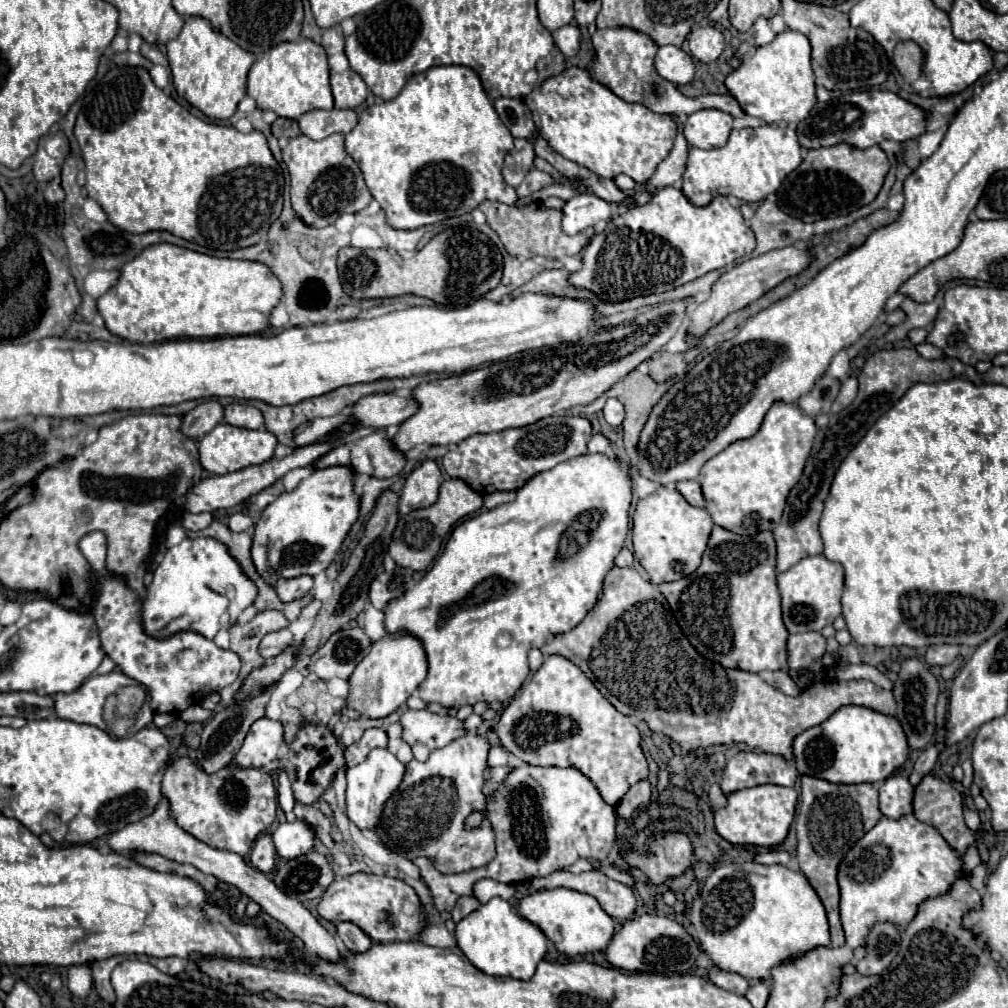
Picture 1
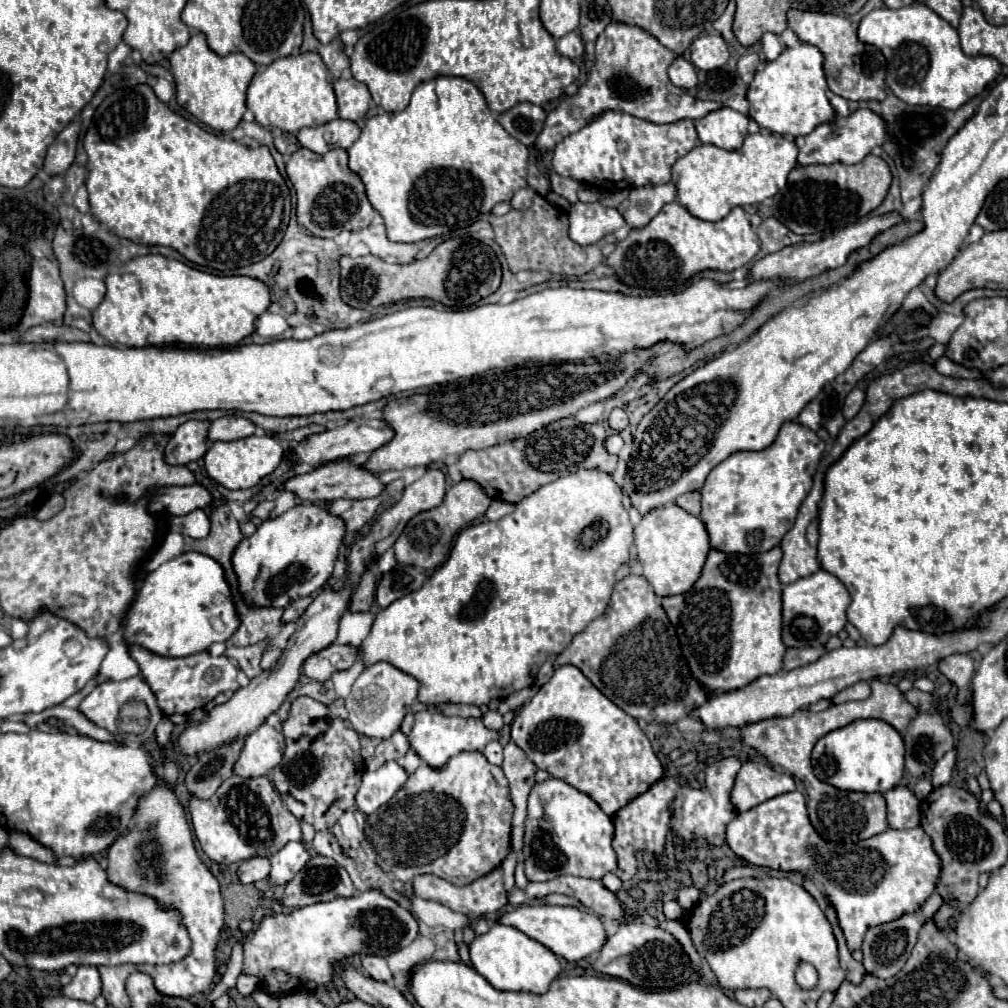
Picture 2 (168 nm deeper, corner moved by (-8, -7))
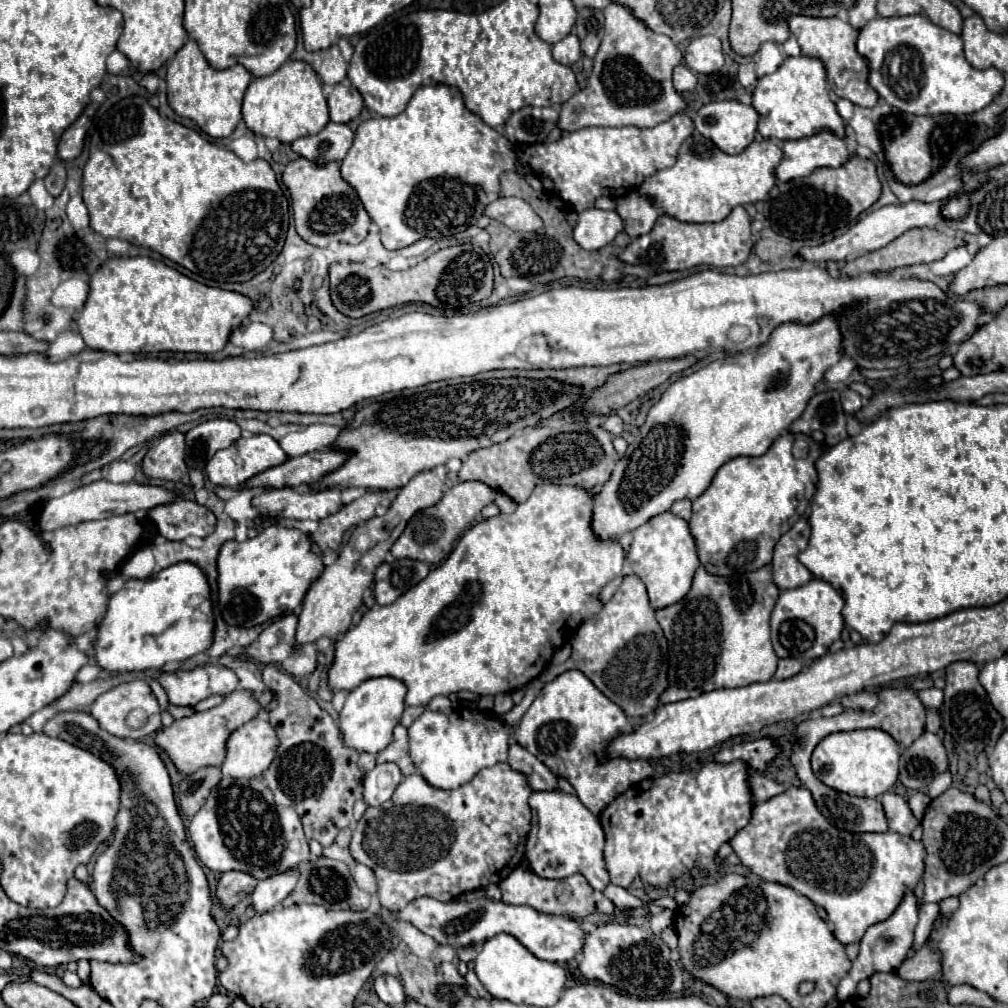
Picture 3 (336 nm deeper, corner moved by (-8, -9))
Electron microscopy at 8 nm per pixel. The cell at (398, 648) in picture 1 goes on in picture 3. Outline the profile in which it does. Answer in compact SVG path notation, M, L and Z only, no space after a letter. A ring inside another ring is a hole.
M395 677L367 679L359 687L355 687L349 693L349 697L347 697L347 701L339 713L345 745L349 745L357 751L367 751L367 753L383 751L391 743L393 729L403 715L405 693L407 693L405 683L395 679Z

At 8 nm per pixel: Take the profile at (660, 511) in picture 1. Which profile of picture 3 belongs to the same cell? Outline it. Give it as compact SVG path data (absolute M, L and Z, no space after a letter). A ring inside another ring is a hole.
M671 511L655 515L645 525L633 531L633 543L631 549L627 551L627 557L631 561L635 575L647 585L653 609L661 609L681 601L691 589L695 569L701 565L689 523L673 515Z

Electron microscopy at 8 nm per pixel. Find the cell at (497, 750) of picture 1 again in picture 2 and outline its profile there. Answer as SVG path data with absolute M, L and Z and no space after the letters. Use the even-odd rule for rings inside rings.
M513 741L505 745L505 761L503 761L505 777L509 779L511 797L515 803L515 815L513 815L513 835L511 843L515 853L521 853L523 849L523 823L525 823L525 807L527 807L527 795L535 785L535 771L537 767L533 761L525 755L521 747L517 747Z

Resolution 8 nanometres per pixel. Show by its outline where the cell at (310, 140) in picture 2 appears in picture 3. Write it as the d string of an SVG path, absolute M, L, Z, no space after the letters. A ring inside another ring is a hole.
M329 121L319 133L299 137L291 143L293 151L315 161L315 163L329 163L341 161L353 145L353 131L347 125Z

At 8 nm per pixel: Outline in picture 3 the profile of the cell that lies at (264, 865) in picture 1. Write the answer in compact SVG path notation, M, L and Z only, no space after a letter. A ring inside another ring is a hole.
M227 871L221 875L217 885L217 897L223 907L235 907L245 899L257 885L257 879L243 871Z

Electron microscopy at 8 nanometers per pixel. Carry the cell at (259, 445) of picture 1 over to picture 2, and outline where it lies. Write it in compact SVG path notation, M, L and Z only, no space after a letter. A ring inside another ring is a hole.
M251 435L229 443L221 443L221 441L213 443L203 459L205 459L205 469L209 477L219 485L227 489L249 489L255 483L259 483L259 479L263 479L265 475L271 475L277 469L277 465L283 461L283 455L285 451L275 437Z

